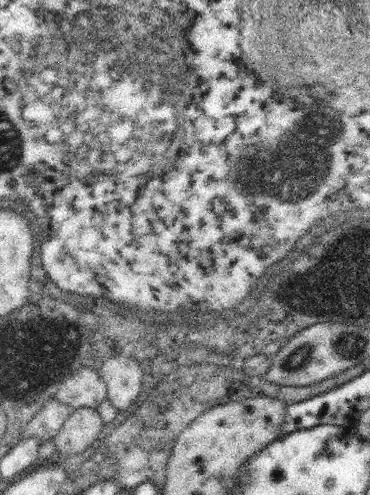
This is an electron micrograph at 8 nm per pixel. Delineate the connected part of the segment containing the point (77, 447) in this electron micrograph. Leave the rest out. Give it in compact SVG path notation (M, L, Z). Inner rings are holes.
M91 408L75 410L53 438L57 456L73 458L73 456L85 452L95 442L97 434L101 432L101 428L103 428L101 422L103 420L99 418L99 414Z

